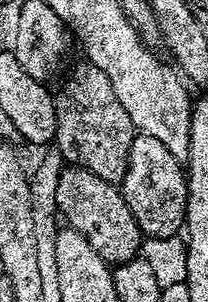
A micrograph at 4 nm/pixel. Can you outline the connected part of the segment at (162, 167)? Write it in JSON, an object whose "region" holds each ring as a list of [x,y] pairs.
{"region":[[[137,134],[134,137],[131,144],[129,167],[125,173],[125,179],[119,183],[119,189],[121,195],[125,198],[127,208],[131,208],[142,235],[151,238],[172,238],[182,233],[189,212],[189,179],[187,170],[183,165],[182,159],[171,156],[171,152],[167,152],[166,146],[159,140],[155,140],[155,136]]]}

